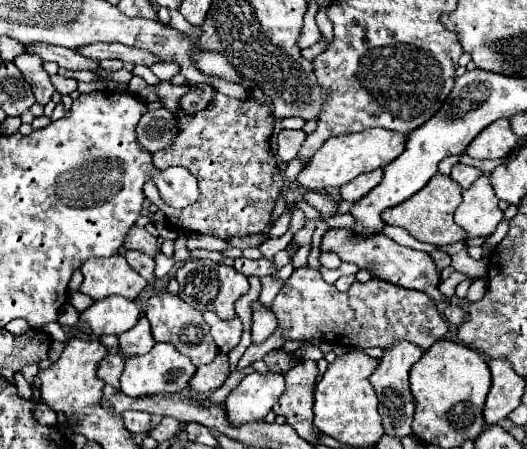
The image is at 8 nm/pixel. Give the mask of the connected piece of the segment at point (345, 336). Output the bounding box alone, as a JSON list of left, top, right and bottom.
[238,268,448,370]

